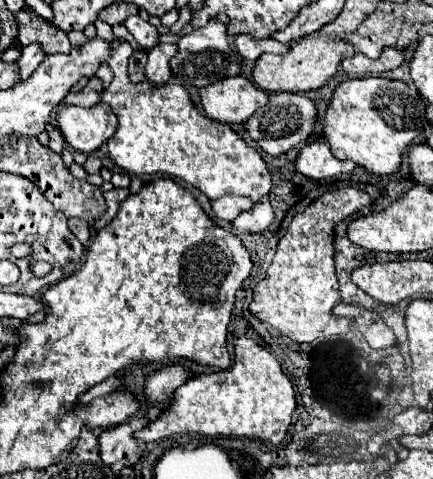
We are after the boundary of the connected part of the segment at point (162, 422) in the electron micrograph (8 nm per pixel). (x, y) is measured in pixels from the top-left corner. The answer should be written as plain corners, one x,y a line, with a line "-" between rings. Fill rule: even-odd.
250,338
234,340
234,362
228,370
214,374
200,374
186,380
172,396
168,410
154,422
138,430
134,438
142,442
156,442
172,434
204,434
204,436
248,436
270,444
280,444
292,422
296,408
294,388
282,372
280,362

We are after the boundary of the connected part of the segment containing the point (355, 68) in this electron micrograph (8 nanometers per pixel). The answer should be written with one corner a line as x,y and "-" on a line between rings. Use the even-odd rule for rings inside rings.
354,54
348,60
342,60
342,70
348,76
368,76
372,70
372,60
364,54

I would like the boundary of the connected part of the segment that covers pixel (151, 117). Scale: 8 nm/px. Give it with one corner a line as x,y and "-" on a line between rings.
120,42
118,48
110,50
109,65
114,72
114,82
100,94
100,102
108,104
112,112
118,118
118,130
108,140
108,156
110,160
132,174
168,174
170,178
180,178
190,186
196,186
202,194
206,194
210,200
216,200
226,194
234,196
248,196
254,202
262,200
270,190
270,170
262,156
250,148
230,126
210,120
202,112
196,110
192,104
188,92
178,84
164,84
164,86
152,86
150,82
130,84
128,82
128,58
132,54
132,46
128,42

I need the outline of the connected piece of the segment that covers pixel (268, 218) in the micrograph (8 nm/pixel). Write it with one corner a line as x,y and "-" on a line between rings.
260,202
252,210
242,212
232,224
238,230
256,234
256,232
264,232
272,224
272,220
274,220
274,212
272,212
270,202

